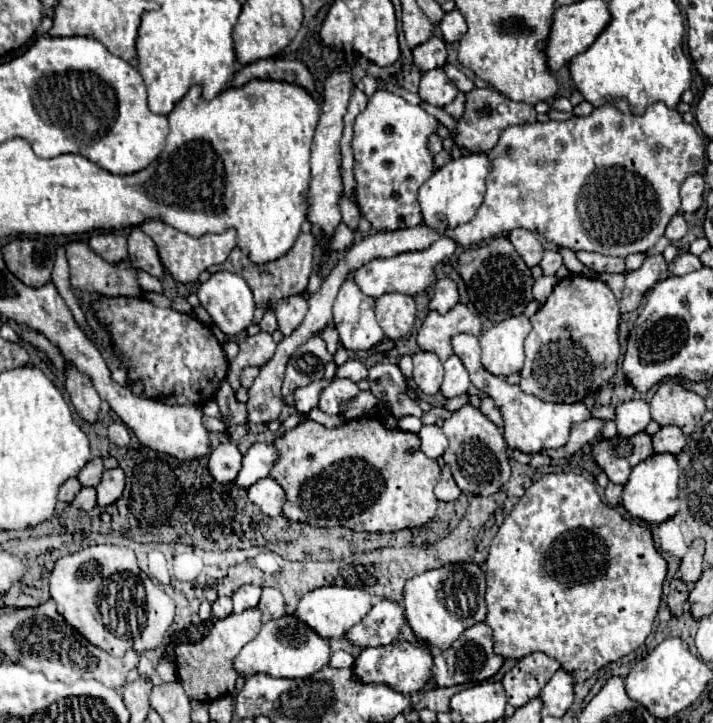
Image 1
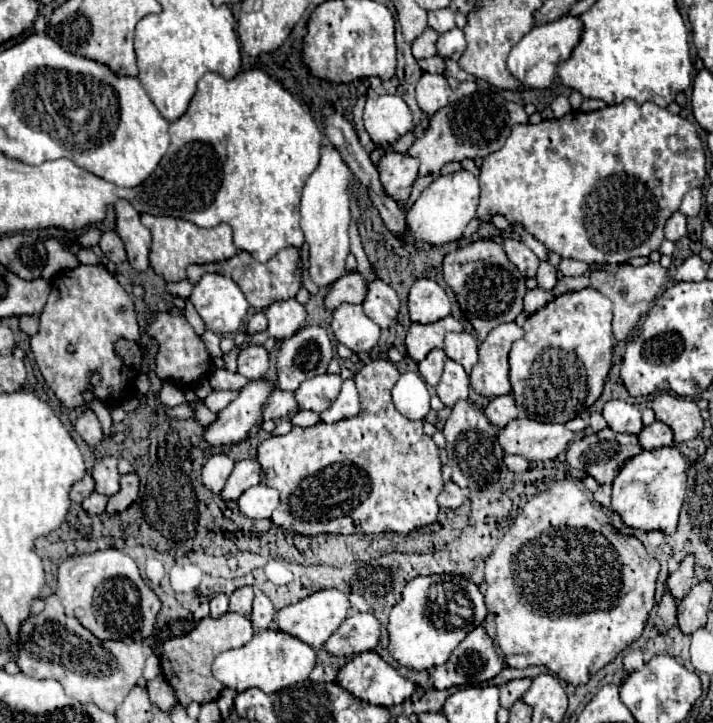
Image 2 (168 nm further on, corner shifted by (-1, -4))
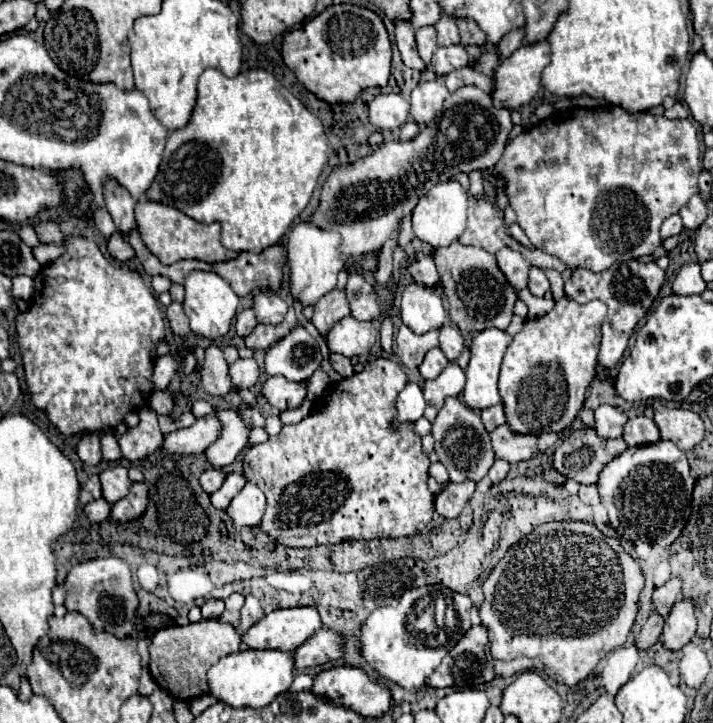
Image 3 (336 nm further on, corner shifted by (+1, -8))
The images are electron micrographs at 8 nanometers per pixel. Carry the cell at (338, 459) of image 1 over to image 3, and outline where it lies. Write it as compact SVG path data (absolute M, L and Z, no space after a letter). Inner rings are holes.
M377 358L371 360L363 372L353 374L351 378L339 380L339 382L331 382L321 398L321 402L317 402L311 410L311 414L307 418L303 418L299 424L289 424L283 426L281 432L277 436L269 436L269 440L265 444L255 444L245 452L243 458L243 474L249 482L253 482L255 486L261 488L261 492L267 498L267 510L263 514L263 520L259 524L259 528L263 532L267 532L271 538L275 538L279 544L283 546L291 546L291 548L313 548L313 546L333 546L333 544L341 544L345 540L375 540L375 538L399 538L399 536L415 536L419 534L433 518L433 504L435 504L435 494L427 488L427 470L429 470L429 458L421 452L421 436L417 436L413 432L413 422L403 422L399 426L399 430L391 430L389 424L391 420L395 420L397 410L395 410L395 398L397 394L405 388L407 384L407 376L403 372L403 368L389 358Z

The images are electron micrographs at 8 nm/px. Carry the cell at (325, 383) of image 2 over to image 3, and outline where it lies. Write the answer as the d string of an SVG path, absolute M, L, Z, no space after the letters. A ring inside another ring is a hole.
M269 376L263 382L261 394L267 398L267 402L273 408L287 410L287 408L297 408L305 400L307 386L303 382L289 382L283 376Z

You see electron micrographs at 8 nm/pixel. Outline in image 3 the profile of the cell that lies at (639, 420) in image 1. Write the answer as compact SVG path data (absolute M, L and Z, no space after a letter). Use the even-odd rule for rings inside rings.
M599 406L595 410L595 426L593 430L601 436L601 438L619 438L623 432L623 424L627 420L627 414L619 412L613 406Z

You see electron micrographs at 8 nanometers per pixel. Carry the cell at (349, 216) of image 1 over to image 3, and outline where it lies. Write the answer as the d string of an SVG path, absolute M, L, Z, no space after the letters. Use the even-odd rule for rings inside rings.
M351 274L345 286L345 294L351 306L351 316L357 320L375 320L383 314L379 298L373 288L373 280L361 274Z

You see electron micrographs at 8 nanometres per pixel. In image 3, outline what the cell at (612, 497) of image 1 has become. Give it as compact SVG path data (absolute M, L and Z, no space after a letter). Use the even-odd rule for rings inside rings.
M579 486L579 492L577 492L579 500L583 504L591 504L591 506L597 506L601 500L599 500L599 492L597 492L597 486Z

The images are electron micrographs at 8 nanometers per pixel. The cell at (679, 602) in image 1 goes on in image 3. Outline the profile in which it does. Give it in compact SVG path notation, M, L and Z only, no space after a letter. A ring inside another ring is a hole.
M653 612L653 614L647 618L645 626L641 628L639 636L635 638L635 646L637 646L639 650L651 648L651 646L661 638L661 632L663 632L663 618L657 616L657 612Z

